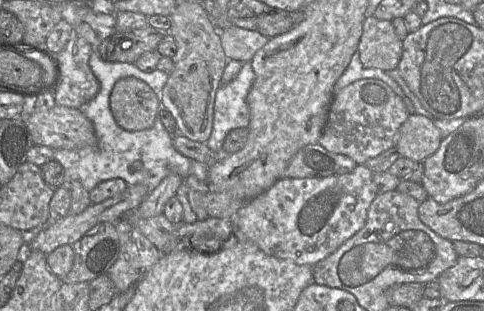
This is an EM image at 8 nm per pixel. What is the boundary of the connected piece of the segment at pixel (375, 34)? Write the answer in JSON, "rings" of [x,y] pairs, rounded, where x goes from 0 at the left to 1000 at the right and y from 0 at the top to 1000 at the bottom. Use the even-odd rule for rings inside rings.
{"rings":[[[762,51],[750,68],[738,164],[752,215],[804,228],[822,219],[831,129],[818,113],[808,68]]]}

